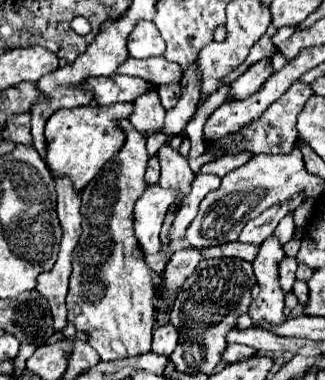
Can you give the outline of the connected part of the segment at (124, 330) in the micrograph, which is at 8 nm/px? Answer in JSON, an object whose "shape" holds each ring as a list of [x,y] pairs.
{"shape":[[[120,119],[118,123],[126,135],[122,149],[104,165],[98,179],[92,179],[82,191],[80,213],[84,225],[72,259],[74,269],[66,297],[68,321],[74,323],[76,329],[92,331],[88,343],[98,351],[102,361],[148,353],[154,327],[152,271],[146,267],[134,237],[134,205],[146,189],[146,137],[140,135],[128,119]]]}

